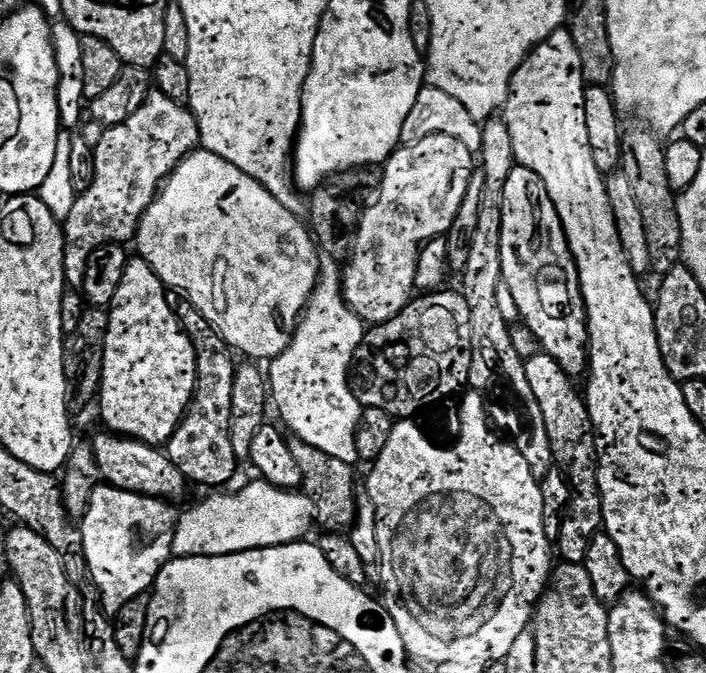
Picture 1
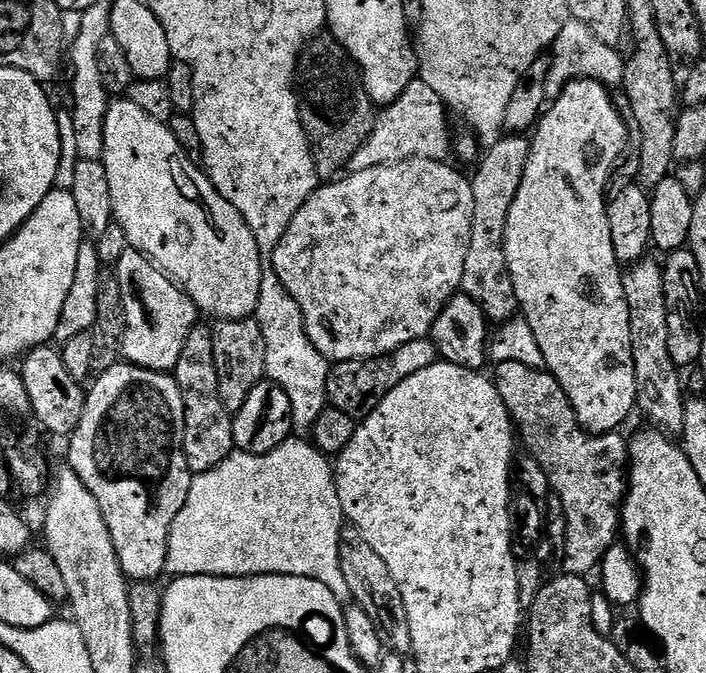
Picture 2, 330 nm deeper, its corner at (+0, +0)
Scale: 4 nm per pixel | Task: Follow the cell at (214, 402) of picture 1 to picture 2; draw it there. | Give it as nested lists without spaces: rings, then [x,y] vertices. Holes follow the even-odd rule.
[[[197,322],[186,338],[186,346],[182,346],[182,354],[178,354],[178,362],[174,369],[178,382],[178,390],[184,403],[184,453],[186,466],[194,474],[214,470],[227,456],[231,456],[236,443],[232,429],[233,413],[222,406],[222,398],[218,394],[218,366],[214,366],[214,338],[211,327],[204,322]]]

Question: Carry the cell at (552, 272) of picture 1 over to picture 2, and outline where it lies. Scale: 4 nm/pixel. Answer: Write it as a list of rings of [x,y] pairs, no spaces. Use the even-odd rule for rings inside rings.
[[[575,80],[570,82],[557,100],[547,105],[534,131],[530,136],[532,149],[526,162],[526,170],[522,174],[522,182],[518,186],[518,194],[510,206],[510,214],[506,218],[506,238],[504,253],[510,270],[510,278],[514,286],[514,294],[522,318],[534,332],[538,347],[545,359],[544,368],[552,373],[552,377],[566,390],[566,398],[570,398],[570,406],[574,406],[574,414],[585,430],[593,434],[617,431],[628,420],[631,412],[637,411],[636,379],[634,378],[634,354],[630,346],[630,306],[626,306],[624,293],[624,272],[620,260],[614,254],[614,242],[610,238],[610,222],[608,206],[604,196],[604,183],[609,183],[612,168],[616,165],[618,154],[628,145],[628,131],[620,117],[620,111],[614,106],[609,89],[597,80]]]

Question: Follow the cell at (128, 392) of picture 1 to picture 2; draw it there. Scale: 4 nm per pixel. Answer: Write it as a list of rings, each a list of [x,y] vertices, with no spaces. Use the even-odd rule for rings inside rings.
[[[131,246],[122,254],[114,271],[122,286],[124,303],[123,359],[146,370],[171,373],[178,362],[178,354],[182,354],[182,346],[186,346],[190,330],[198,322],[196,303],[143,252]]]

